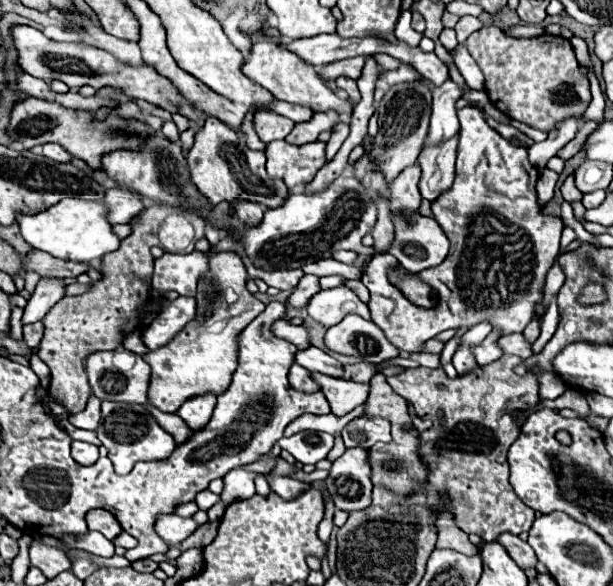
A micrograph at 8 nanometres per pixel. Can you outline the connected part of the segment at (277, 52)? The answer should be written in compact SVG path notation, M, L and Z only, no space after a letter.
M261 33L257 39L253 39L251 45L251 57L243 63L243 73L253 79L255 83L263 85L267 91L273 93L275 99L279 101L287 101L287 103L297 103L303 107L317 111L327 111L327 109L335 109L339 115L349 117L351 115L351 103L345 99L339 99L327 85L323 79L319 79L319 75L315 73L313 65L307 65L303 59L295 57L295 53L287 51L279 41L269 39L265 33Z

